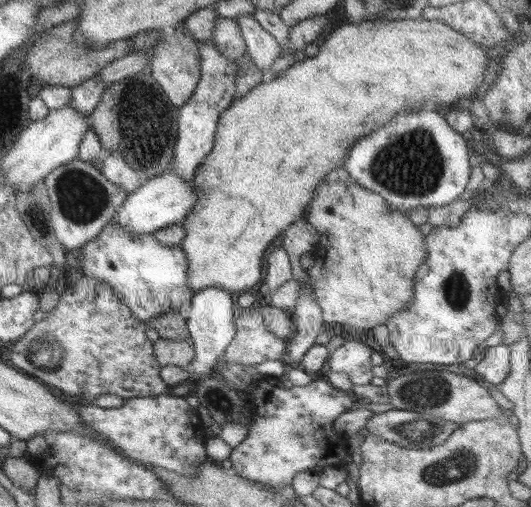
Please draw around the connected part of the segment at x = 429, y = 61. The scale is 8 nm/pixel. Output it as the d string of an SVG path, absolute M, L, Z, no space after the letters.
M406 19L400 21L378 20L362 21L359 23L342 22L336 25L334 31L325 38L325 43L319 47L317 56L303 57L294 61L291 68L280 72L276 77L264 80L259 86L252 88L241 100L234 100L233 104L225 111L219 119L214 141L214 148L198 167L193 176L191 186L196 196L196 203L186 215L183 226L186 235L180 244L188 258L188 288L192 292L200 292L202 288L222 288L228 292L238 295L247 292L262 278L262 256L266 248L272 244L272 240L283 233L288 226L302 217L302 214L309 208L313 200L312 194L326 180L326 176L331 176L335 169L342 166L344 159L348 157L348 149L356 140L367 136L380 124L384 124L388 118L396 116L398 112L410 112L410 110L420 110L420 108L432 108L434 106L444 106L442 110L447 111L455 108L460 99L464 96L476 96L484 90L484 71L488 68L490 58L485 49L466 38L464 34L456 32L448 24L440 21L424 19Z

